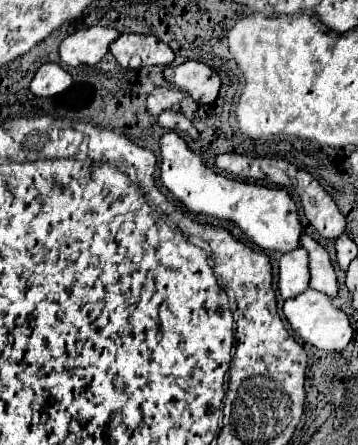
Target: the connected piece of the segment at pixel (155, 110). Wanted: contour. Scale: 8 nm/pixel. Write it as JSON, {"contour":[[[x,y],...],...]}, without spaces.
{"contour":[[[154,88],[148,96],[148,112],[158,116],[164,110],[176,108],[184,98],[184,92],[178,88]]]}

